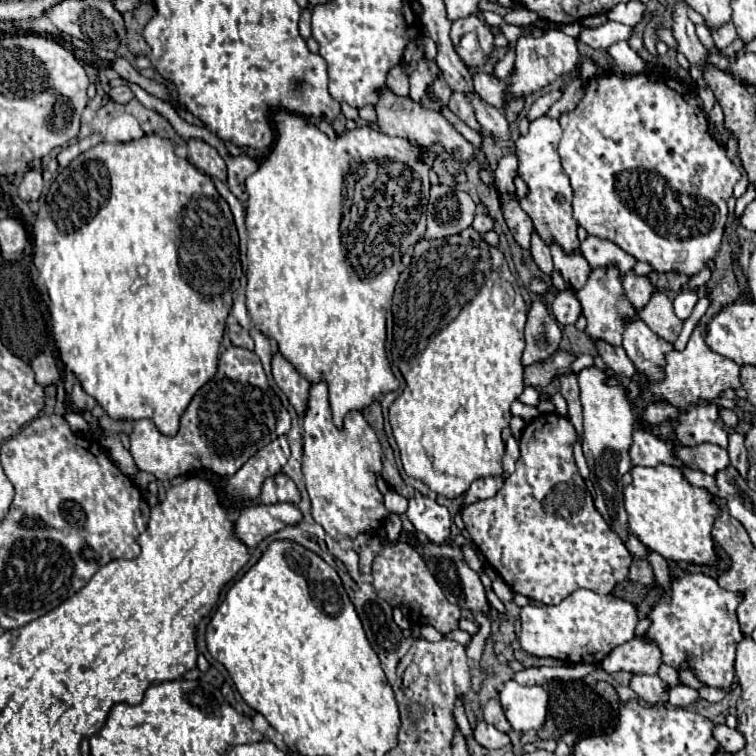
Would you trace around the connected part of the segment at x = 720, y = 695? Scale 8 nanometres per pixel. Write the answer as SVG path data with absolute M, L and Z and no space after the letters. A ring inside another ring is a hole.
M709 686L699 690L701 698L703 698L705 702L709 702L709 704L715 704L715 702L723 700L723 698L725 698L725 694L729 694L729 692L731 692L731 688L709 688Z

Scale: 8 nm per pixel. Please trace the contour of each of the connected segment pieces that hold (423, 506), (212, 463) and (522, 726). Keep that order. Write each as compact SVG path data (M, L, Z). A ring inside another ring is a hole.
M415 494L409 500L407 518L417 532L425 534L435 544L445 544L451 530L451 514L445 506L439 506L435 500L423 494Z
M229 346L219 356L217 374L193 396L181 416L179 432L167 438L159 434L151 420L137 420L133 422L133 432L129 436L129 452L139 470L153 474L157 480L173 480L191 470L213 470L215 474L229 478L257 450L287 434L289 428L291 416L279 396L271 390L255 352Z
M509 680L499 692L499 700L513 730L537 732L545 724L549 696L541 686L521 686Z

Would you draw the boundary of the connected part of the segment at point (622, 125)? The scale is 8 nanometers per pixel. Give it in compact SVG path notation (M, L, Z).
M647 72L629 76L629 78L619 74L597 76L587 82L585 96L577 104L577 108L559 116L559 124L563 128L563 136L559 142L559 156L561 156L561 166L569 176L571 188L573 188L573 216L577 224L587 230L587 234L615 242L621 250L635 256L637 260L649 262L657 272L677 270L683 274L697 274L699 270L705 268L707 260L713 260L717 256L723 240L723 226L727 222L727 200L733 196L733 186L737 184L741 174L727 158L725 148L711 138L705 112L701 110L697 96L687 86L683 86L681 82L669 82L667 78L661 78L657 74L647 74Z

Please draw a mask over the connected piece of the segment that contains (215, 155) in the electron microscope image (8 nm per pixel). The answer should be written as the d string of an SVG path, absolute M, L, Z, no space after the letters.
M189 138L187 146L189 146L189 156L187 158L199 170L203 170L209 176L217 176L219 180L225 182L225 178L227 178L225 162L223 162L223 158L219 156L219 152L213 146L209 146L207 142L203 142L199 138Z

